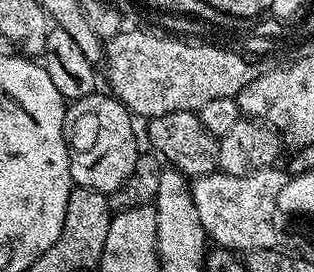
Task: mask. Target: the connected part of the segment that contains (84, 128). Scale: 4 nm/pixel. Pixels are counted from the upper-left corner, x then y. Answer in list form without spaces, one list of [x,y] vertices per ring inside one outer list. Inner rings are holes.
[[[94,93],[82,99],[72,100],[65,109],[65,143],[69,146],[69,168],[74,184],[78,187],[95,189],[112,193],[118,191],[131,177],[131,169],[135,169],[135,161],[139,154],[137,135],[133,132],[134,116],[112,94]]]

